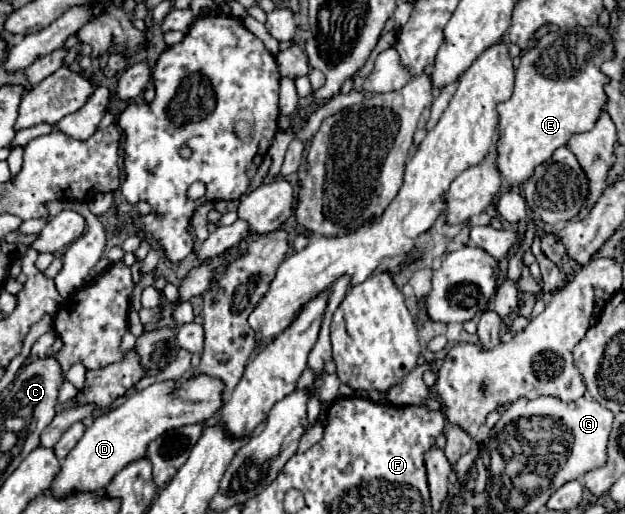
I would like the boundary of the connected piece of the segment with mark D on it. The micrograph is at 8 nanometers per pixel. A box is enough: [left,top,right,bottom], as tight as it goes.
[50,374,224,498]

